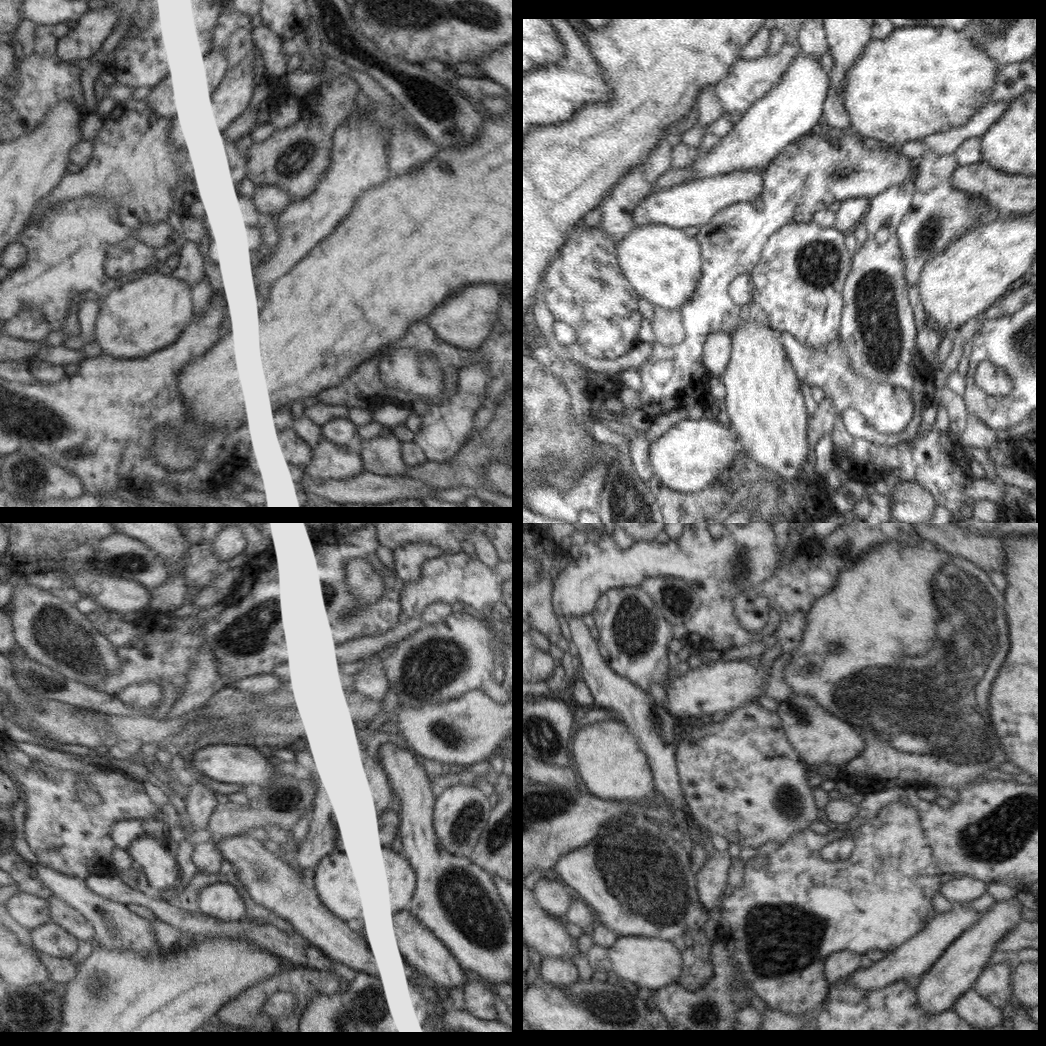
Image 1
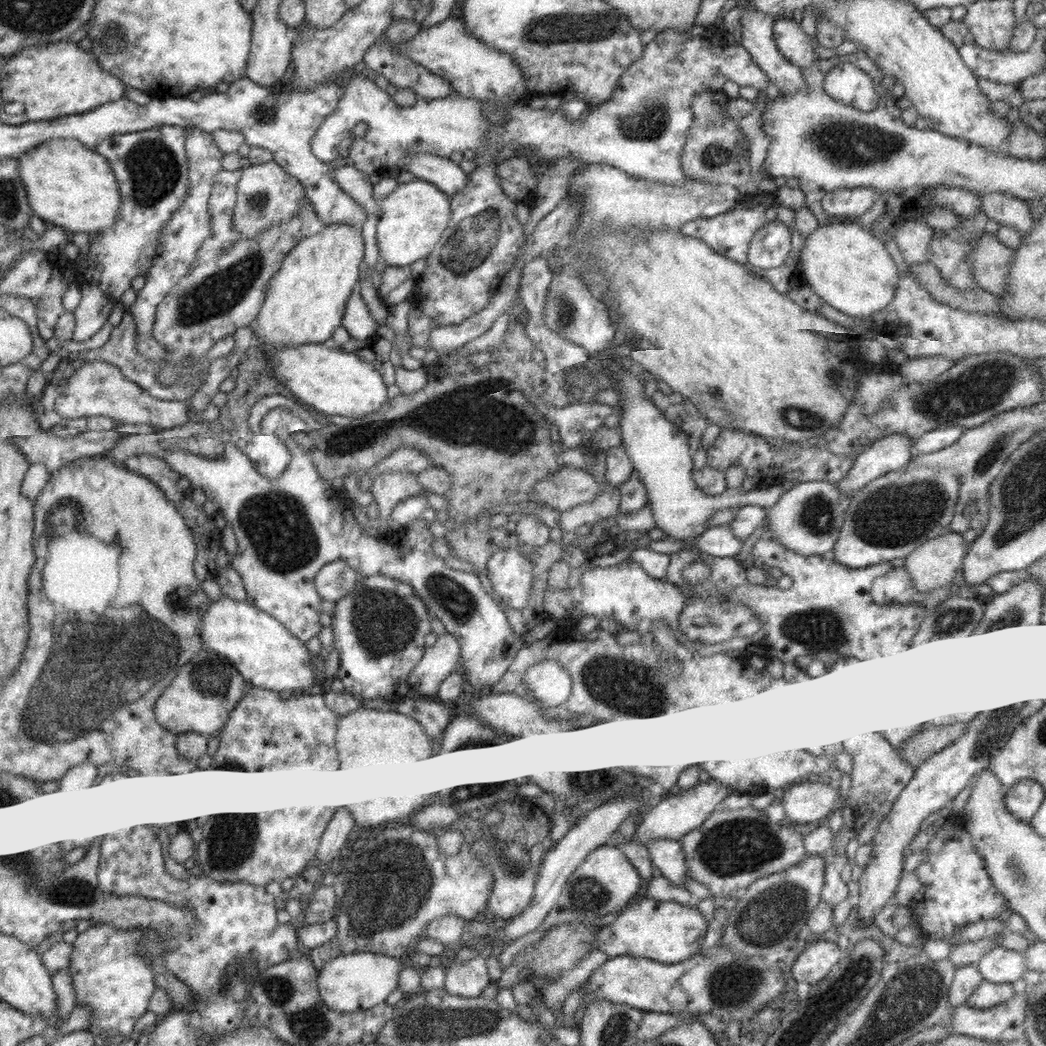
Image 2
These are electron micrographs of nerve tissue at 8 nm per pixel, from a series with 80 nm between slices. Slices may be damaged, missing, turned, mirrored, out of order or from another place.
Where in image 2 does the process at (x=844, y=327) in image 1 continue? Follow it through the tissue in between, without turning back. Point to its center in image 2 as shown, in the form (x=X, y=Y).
(x=189, y=228)

